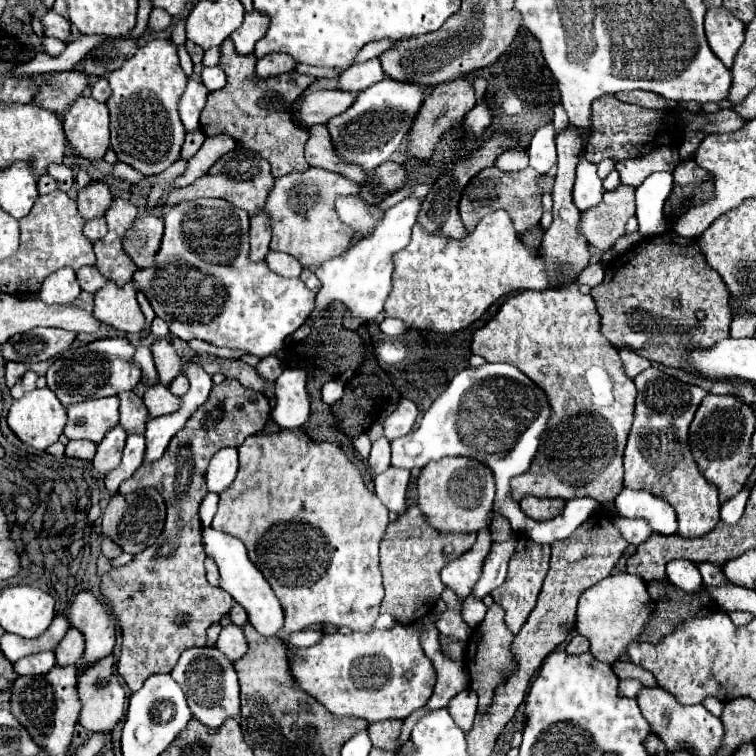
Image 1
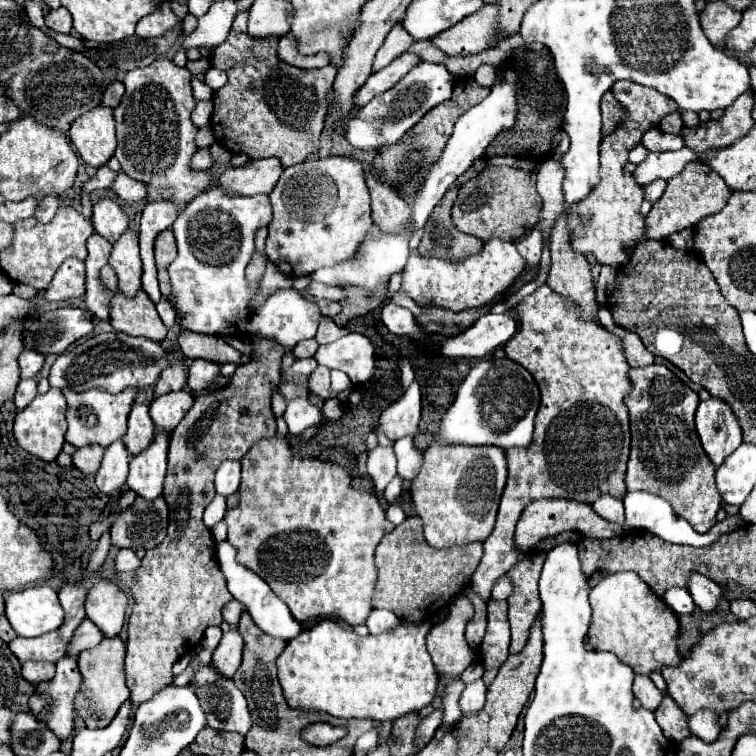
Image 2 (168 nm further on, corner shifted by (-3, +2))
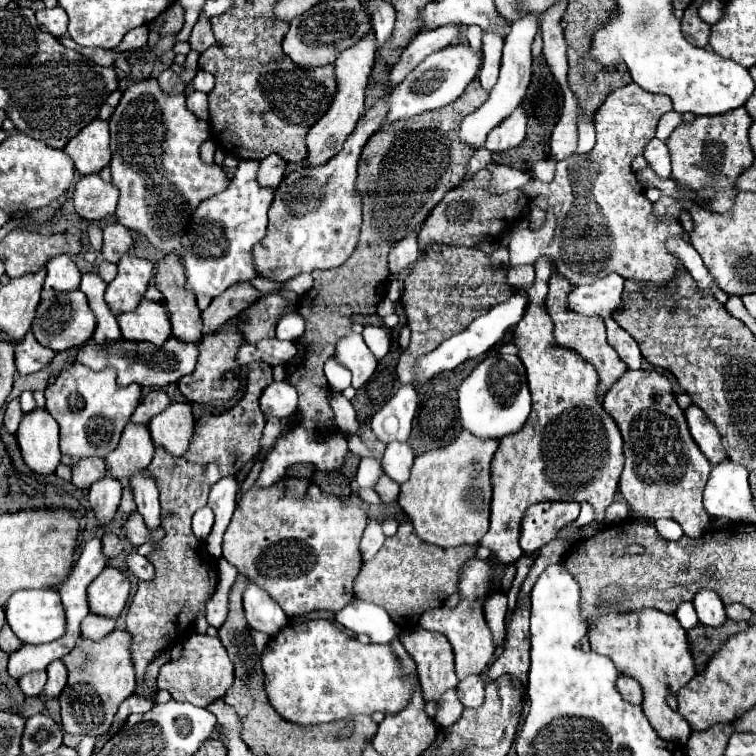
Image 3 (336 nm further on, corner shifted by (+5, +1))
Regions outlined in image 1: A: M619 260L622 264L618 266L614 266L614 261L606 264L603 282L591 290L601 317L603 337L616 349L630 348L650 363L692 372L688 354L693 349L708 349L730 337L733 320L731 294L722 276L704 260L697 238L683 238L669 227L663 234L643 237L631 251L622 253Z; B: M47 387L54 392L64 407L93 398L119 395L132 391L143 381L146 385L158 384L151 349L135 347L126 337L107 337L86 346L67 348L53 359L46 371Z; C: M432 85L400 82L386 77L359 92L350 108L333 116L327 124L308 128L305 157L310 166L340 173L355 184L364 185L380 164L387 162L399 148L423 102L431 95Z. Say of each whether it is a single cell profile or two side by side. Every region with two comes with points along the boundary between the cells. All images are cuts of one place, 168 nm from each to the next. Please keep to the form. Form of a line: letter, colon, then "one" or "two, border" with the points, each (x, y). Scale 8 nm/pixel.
A: one
B: two, border (137, 347), (132, 359), (139, 368), (143, 380)
C: two, border (325, 124), (330, 136), (330, 142), (338, 155), (348, 162), (357, 164), (369, 176)

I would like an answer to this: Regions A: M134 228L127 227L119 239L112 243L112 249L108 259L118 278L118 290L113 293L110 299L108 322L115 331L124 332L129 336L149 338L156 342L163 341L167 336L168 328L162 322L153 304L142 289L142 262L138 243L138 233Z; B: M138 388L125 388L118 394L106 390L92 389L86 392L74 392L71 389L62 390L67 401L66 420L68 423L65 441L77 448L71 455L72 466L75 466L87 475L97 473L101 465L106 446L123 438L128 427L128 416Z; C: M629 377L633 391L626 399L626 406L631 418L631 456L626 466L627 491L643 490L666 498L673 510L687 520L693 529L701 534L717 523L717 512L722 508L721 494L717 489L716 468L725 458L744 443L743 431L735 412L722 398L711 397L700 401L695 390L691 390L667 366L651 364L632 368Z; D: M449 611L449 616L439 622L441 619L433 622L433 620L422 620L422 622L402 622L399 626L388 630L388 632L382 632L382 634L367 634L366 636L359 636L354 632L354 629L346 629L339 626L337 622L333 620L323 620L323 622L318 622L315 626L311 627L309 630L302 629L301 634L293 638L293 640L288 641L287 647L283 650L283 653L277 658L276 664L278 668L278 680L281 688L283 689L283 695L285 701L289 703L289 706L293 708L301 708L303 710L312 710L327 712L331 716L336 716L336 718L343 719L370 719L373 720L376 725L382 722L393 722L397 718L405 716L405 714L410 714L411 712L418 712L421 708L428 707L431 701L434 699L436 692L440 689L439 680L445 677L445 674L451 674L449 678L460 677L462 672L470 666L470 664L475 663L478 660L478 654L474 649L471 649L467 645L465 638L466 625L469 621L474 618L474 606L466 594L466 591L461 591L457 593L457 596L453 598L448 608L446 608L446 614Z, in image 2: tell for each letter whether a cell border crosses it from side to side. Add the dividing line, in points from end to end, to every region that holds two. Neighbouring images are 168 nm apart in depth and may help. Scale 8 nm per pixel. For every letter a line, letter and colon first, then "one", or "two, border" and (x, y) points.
A: two, border (141, 289), (131, 297), (118, 290)
B: two, border (104, 447), (98, 443), (89, 443), (77, 448)
C: two, border (700, 401), (694, 414), (694, 428), (708, 460), (715, 469)
D: two, border (434, 622), (425, 638), (425, 644), (434, 668), (442, 676)

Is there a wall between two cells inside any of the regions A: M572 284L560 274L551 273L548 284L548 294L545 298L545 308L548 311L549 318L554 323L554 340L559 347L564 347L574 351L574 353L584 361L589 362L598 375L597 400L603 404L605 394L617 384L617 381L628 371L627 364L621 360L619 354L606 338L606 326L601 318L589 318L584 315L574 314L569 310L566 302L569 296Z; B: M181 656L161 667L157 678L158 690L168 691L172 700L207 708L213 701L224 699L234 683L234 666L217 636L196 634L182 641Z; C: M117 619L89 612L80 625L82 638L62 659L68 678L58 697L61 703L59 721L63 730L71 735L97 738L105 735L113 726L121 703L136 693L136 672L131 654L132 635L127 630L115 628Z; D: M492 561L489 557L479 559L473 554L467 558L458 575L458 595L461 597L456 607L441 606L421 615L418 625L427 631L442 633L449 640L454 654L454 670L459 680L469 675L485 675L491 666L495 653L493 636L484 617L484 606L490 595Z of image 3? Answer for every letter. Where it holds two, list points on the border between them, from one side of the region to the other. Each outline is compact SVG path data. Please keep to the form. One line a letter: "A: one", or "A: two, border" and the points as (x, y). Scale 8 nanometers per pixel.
A: one
B: one
C: two, border (115, 629), (99, 640), (82, 638)
D: one

